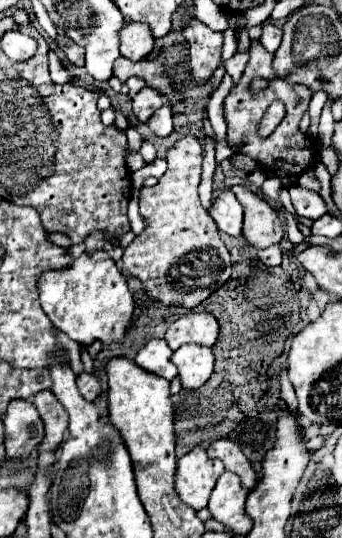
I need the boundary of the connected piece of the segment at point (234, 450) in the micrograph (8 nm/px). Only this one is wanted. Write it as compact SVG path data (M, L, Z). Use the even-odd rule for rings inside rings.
M216 440L208 448L208 456L222 460L226 470L238 474L244 488L252 490L256 486L256 480L258 480L256 472L252 470L248 458L242 454L242 450L240 450L240 446L236 442L232 442L232 440Z

